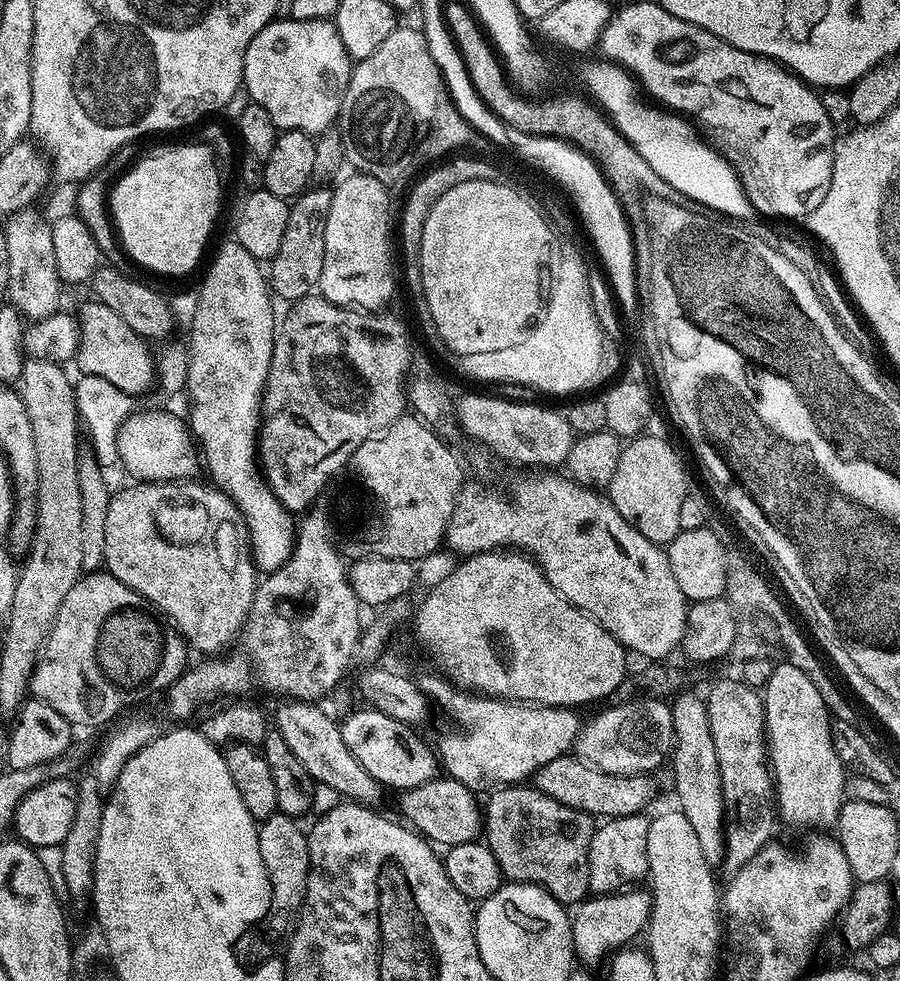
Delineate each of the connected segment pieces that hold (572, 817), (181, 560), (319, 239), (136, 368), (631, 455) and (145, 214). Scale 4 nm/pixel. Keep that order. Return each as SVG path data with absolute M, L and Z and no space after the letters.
M524 782L497 787L492 794L482 804L482 836L498 862L501 877L508 882L542 886L565 906L575 906L585 899L590 892L588 851L593 817L554 802L554 798Z
M189 478L187 480L165 480L163 482L136 482L131 485L133 488L124 488L121 492L113 491L106 510L103 567L111 576L118 578L118 582L130 586L130 590L134 590L143 600L148 601L153 609L184 637L189 649L196 651L197 648L198 651L204 652L200 654L220 654L225 651L223 648L235 636L237 639L241 635L244 621L248 618L248 611L256 593L258 569L252 562L250 549L246 543L246 529L240 519L240 511L236 509L236 503L215 484L208 482L204 485L199 484L198 481L199 479Z
M328 186L309 187L303 194L291 201L288 209L286 232L282 234L282 244L270 261L266 279L271 291L287 302L301 300L319 285L324 257L324 215L330 208L332 188Z
M89 302L78 311L78 323L80 346L76 350L74 364L81 368L81 373L104 378L110 386L131 394L144 392L154 384L154 360L152 364L152 352L148 349L151 347L144 337L134 334L134 330L114 314L114 310Z
M641 434L629 439L620 449L618 464L614 466L606 495L612 504L650 542L667 546L681 532L678 518L681 515L682 498L690 490L688 476L680 456L660 436Z
M176 144L165 152L137 159L121 180L111 185L111 223L119 243L127 255L129 252L152 272L184 276L195 270L208 244L212 223L220 212L222 177L216 169L215 151L204 144Z

